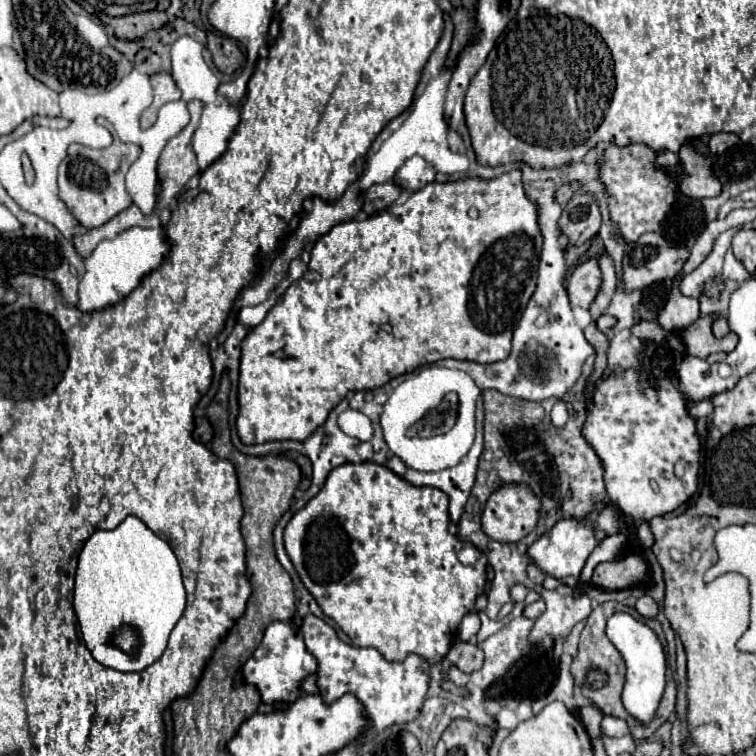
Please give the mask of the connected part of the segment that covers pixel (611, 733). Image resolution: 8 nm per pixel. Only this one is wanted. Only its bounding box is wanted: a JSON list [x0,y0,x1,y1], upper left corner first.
[600,717,628,737]

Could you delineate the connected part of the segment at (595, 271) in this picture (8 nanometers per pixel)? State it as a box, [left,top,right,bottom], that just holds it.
[568,259,602,309]

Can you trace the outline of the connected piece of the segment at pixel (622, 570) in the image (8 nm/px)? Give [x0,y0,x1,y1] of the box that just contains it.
[592,555,648,591]

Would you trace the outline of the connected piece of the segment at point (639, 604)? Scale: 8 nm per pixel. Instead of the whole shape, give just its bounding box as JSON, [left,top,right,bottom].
[636,595,658,617]

